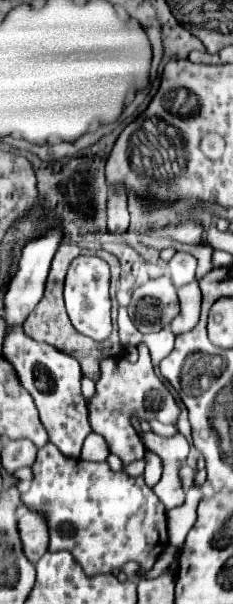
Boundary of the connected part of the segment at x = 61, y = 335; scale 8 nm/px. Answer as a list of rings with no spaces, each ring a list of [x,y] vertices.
[[[63,241],[57,249],[57,255],[53,259],[53,265],[51,265],[51,271],[49,271],[49,277],[47,277],[47,287],[45,287],[45,295],[43,299],[39,301],[39,305],[31,311],[31,315],[27,317],[27,321],[23,323],[23,329],[25,333],[35,339],[35,341],[45,341],[53,347],[57,347],[59,351],[63,351],[65,355],[71,355],[79,361],[83,373],[91,379],[91,381],[97,381],[101,377],[101,359],[107,359],[111,355],[111,345],[107,343],[97,343],[81,333],[77,333],[77,329],[73,329],[67,313],[65,313],[65,305],[63,305],[63,279],[65,279],[65,273],[67,273],[67,267],[69,263],[81,255],[81,249],[75,245],[75,243],[69,243],[69,241]]]

